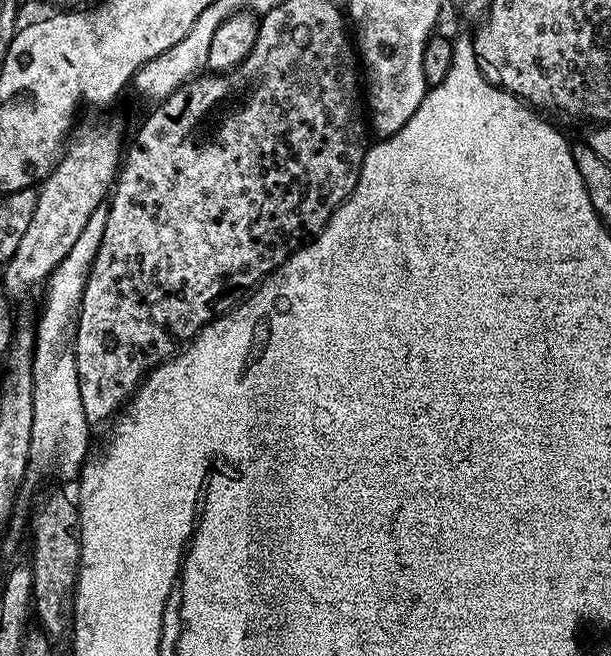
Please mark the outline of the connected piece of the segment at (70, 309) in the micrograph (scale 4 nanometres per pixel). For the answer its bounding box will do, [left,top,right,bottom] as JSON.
[28,211,107,480]

